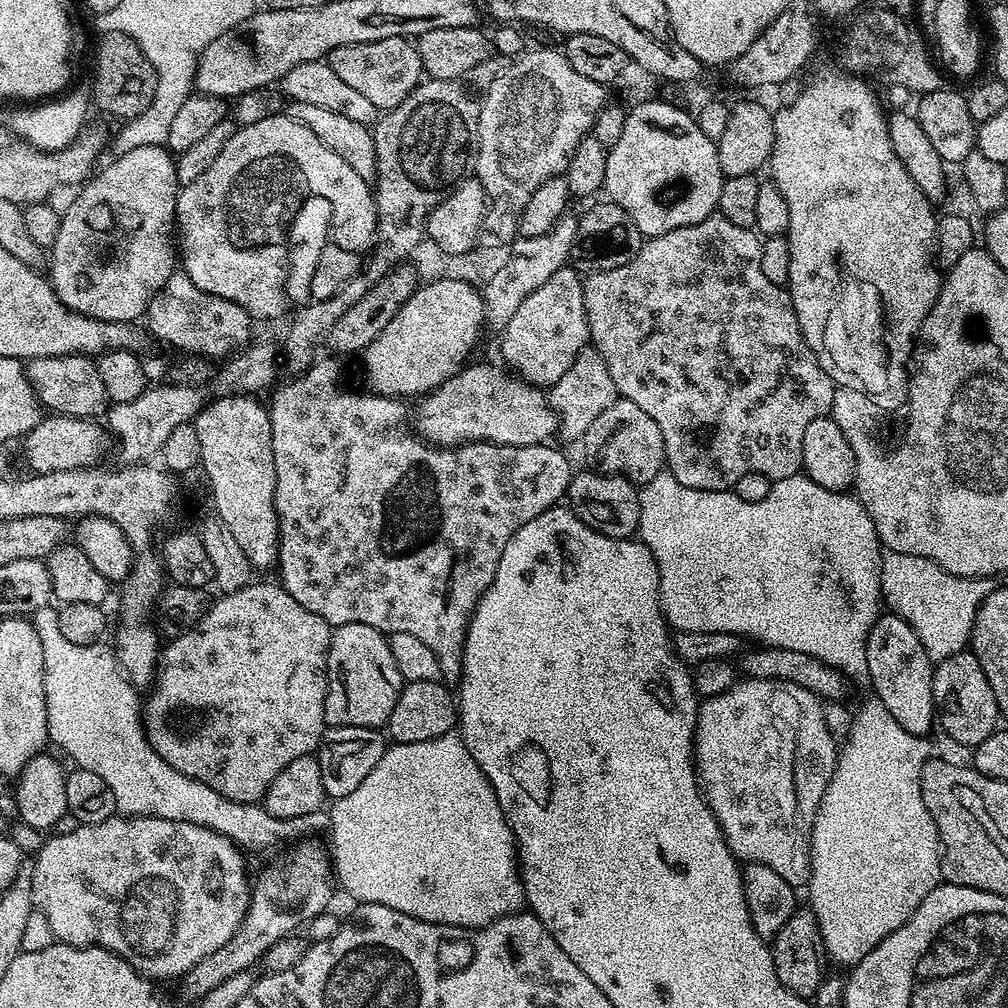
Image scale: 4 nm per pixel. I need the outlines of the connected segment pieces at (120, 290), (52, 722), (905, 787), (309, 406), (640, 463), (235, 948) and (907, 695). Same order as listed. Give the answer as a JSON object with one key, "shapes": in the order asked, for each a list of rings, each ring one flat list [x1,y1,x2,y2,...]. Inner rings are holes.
{"shapes":[[[155,144,138,146,138,150,116,156,113,161,75,193,73,205,61,215,55,246,50,249,50,280,59,300,78,314,99,320,136,322,147,313,154,293,166,286,178,268,178,248,174,243,176,160,167,147]],[[52,606,40,608,36,612,31,613,30,619,32,625,38,630,38,642,42,642,44,693,46,694,46,714,48,715,48,739,53,745,56,743,73,760,71,763,75,767,85,768,94,774,98,774,98,778,102,778,102,782,106,782,106,786,110,786,110,791,114,793,117,813,126,816,157,816,158,818,173,820,174,822,190,822,198,826,206,826,210,830,228,837,233,842,241,842,240,840,276,840,279,838,280,828,282,828,281,820,271,816,259,803,239,804,222,794,218,794,218,790,210,790,210,786,206,786,206,782,198,782,194,778,190,778,186,774,174,770,174,766,170,766,152,749,148,741,146,725,142,719,142,700,136,697,139,696,137,689,132,687,132,684,128,681,128,677,120,671,116,663,116,653,109,645,107,648,107,643,101,642,99,644,91,644,90,646,74,646,74,642,66,642,66,638,62,638,62,634,58,630,58,611]],[[888,768,884,780,864,776,864,788,831,788,828,784,812,823,812,878,806,885,810,910,820,923,829,961,855,966,877,944,894,934,918,910,940,875,940,835,922,802,920,771]],[[317,359,308,370,300,376,293,376,278,392,272,396,273,404,268,408,268,417,272,423,272,445,274,446,274,466,276,467,276,489,274,490,274,502,276,503,276,517,278,518,278,526,280,527,280,554,278,557,278,577,279,583,291,594,294,602,298,602,302,606,306,606,306,610,310,610,314,614,318,614,318,618,322,618,329,626,339,626,341,624,365,624,374,630,385,634,397,632,398,634,414,634,414,638,418,638,418,642,426,642,426,646,430,646,430,650,434,650,434,658,438,658,438,666,440,667,440,680,445,685,456,686,460,683,460,676,464,673,464,643,466,642,466,634,468,633,468,622,476,606,484,596,486,589,492,585,498,570,498,562,502,558,502,550,506,550,506,542,510,542,510,538,514,538,514,534,522,526,526,526,526,522,530,522,530,518,538,518,538,514,542,514,548,508,557,507,565,499,568,491,568,484,572,481,574,468,568,465,568,460,556,448,551,448,551,443,531,444,530,446,506,446,505,444,489,444,481,442,478,444,462,444,459,446,433,446,415,435,407,436,402,429,396,428,404,420,404,408,399,399,385,398,375,394,367,394,368,396,359,396,356,392,336,392,336,383,340,380,340,368,335,364,337,361]],[[617,398,614,403,594,422,590,422,590,430,586,430,582,441,584,456,589,460,593,469,599,470,609,476,624,476,637,486,648,484,665,471,664,439,662,430,658,430,658,422,645,414,634,402]],[[300,840,293,848,288,848,285,852,280,852,273,858,272,864,268,864,260,872,260,877,255,877,250,888,250,899,248,901,248,912,244,915,244,923,238,926,235,936,226,942,226,946,219,948,214,954,202,958,193,968,179,977,180,996,184,1000,197,1002,204,995,210,993,214,987,219,986,226,979,234,977,239,972,247,972,254,966,259,965,268,948,274,946,276,942,284,936,295,933,299,924,300,927,305,922,312,920,315,916,329,911,332,900,332,884,334,888,334,860,329,849,324,848,316,840]],[[891,614,881,615,874,627,870,630,868,645,866,646,866,661,869,663,870,688,876,692,875,699,890,710,890,718,898,722,902,730,906,730,909,736,927,737,928,731,934,728,936,720,936,703,932,697,932,670,934,662,926,654,922,642,918,642,918,634,901,618]]]}

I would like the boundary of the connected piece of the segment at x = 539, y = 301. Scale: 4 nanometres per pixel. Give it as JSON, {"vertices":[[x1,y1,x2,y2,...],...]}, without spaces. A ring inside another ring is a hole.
{"vertices":[[565,266,550,274,550,278,522,302,499,338,500,356,519,379,541,390,556,384,558,378,574,366,574,358,590,344,581,273]]}

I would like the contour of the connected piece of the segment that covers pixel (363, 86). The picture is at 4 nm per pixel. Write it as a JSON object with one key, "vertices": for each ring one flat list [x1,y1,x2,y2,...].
{"vertices":[[403,36,338,46,328,52,326,62,343,82,372,102,377,110,397,108,421,83,424,72,419,47]]}

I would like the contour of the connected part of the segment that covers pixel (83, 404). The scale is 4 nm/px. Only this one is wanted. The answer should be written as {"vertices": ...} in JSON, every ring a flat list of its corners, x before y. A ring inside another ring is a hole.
{"vertices":[[39,356,27,361,26,371,37,400,49,413,96,418,109,403,95,359,87,356]]}

